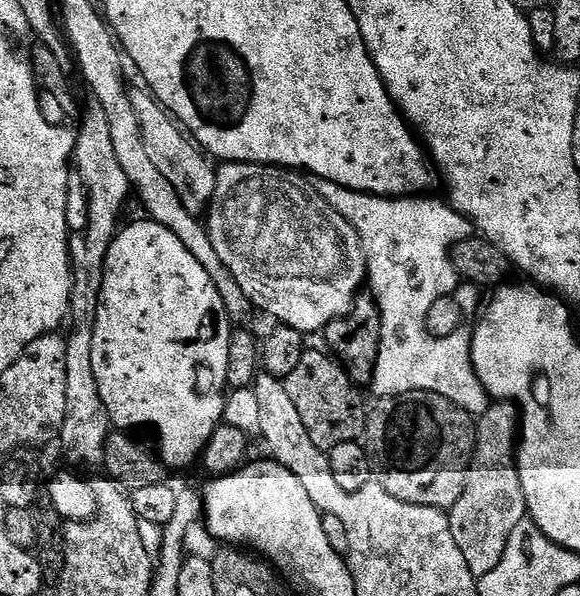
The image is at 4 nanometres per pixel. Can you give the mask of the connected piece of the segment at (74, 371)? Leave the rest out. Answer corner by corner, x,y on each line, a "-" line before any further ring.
95,102
90,103
89,113
85,117
82,115
81,129
76,129
75,135
77,137
77,144
73,147
73,155
71,157
72,163
75,165
75,172
81,175
81,180
85,183
85,192
89,195
89,217
85,220
85,228
81,228
72,233
69,238
69,269
73,275
73,285
71,286
71,298
69,299
69,314
68,319
71,323
68,325
69,332
65,336
67,342
67,414
63,418
63,426
61,427
61,435
59,437
59,445
65,451
65,456
73,464
86,464
87,467
93,468
96,466
104,465
105,462
105,440
110,434
111,425
109,422
109,415
107,414
107,406
103,406
103,397
99,394
99,382
95,382
95,370
91,367
91,342
95,339
95,314
99,310
99,298
101,297
101,291
103,290
103,278
105,277
105,263
107,262
107,254
109,253
109,247
111,242
117,236
119,231
119,223
117,224
117,215
120,214
125,199
131,196
131,189
129,186
129,179
127,174
123,174
123,166
119,166
119,158
115,158
115,145
111,143
111,125
107,122
107,114
103,114
103,110

